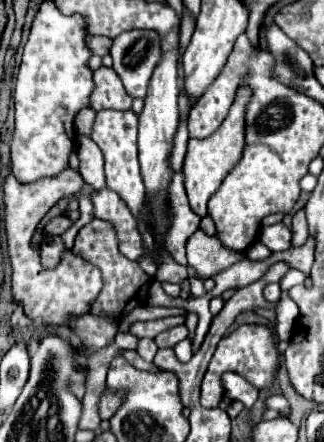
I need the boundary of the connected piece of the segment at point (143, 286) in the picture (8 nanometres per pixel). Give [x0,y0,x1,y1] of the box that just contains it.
[73,218,153,326]

